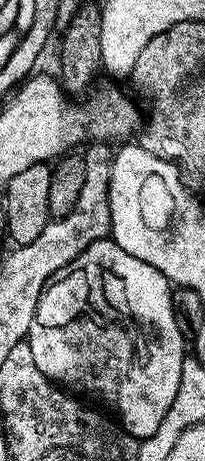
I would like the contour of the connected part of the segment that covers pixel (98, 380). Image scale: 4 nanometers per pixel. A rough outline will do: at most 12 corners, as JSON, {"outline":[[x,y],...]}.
{"outline":[[111,238],[40,294],[61,388],[152,441],[186,340],[161,271]]}

